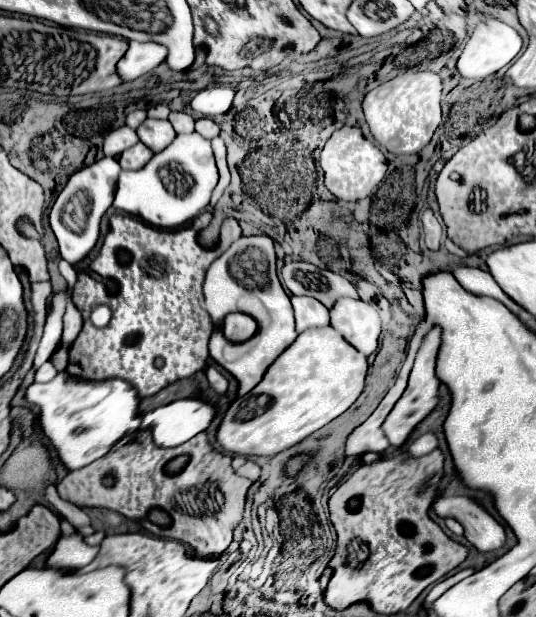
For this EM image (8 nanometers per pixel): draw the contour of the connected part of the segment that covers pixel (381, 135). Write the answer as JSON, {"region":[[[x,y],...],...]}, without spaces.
{"region":[[[407,72],[375,90],[363,100],[365,120],[373,138],[393,154],[417,154],[423,150],[441,124],[441,76],[435,72]]]}

